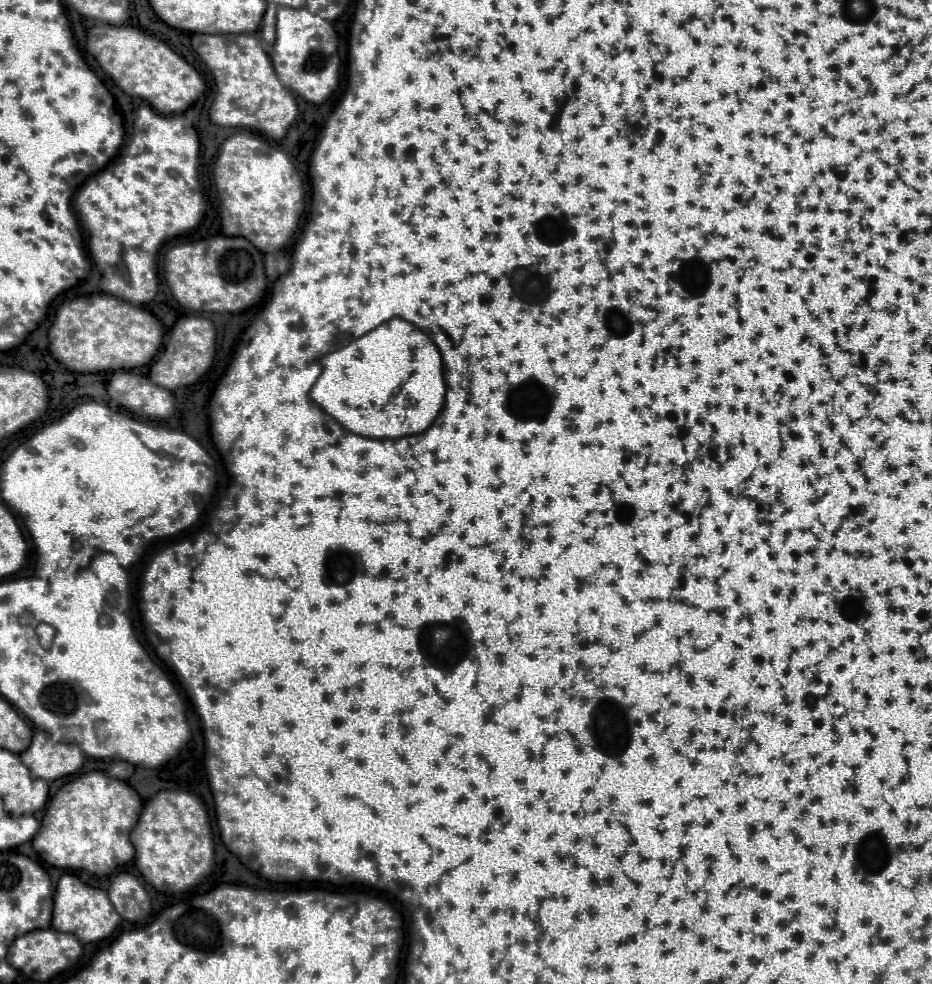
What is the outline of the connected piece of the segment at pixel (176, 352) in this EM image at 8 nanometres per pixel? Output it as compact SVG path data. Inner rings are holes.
M199 314L183 315L175 322L169 333L171 335L165 350L151 366L149 380L167 390L177 390L177 388L185 388L185 386L191 386L193 382L197 382L213 364L215 326L209 318Z

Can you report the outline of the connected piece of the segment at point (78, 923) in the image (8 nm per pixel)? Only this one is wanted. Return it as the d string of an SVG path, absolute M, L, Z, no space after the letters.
M75 874L61 876L57 890L55 890L55 906L53 906L53 928L61 932L75 934L83 944L87 942L99 942L109 938L121 922L121 916L117 914L113 904L109 902L109 896L99 890L85 884Z

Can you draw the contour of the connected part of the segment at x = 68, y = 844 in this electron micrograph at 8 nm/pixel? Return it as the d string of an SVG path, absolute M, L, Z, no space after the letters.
M97 770L81 774L59 788L49 802L41 820L41 830L33 838L33 850L51 866L85 870L97 878L109 876L135 856L129 832L135 826L141 808L139 794L127 782L109 778Z

